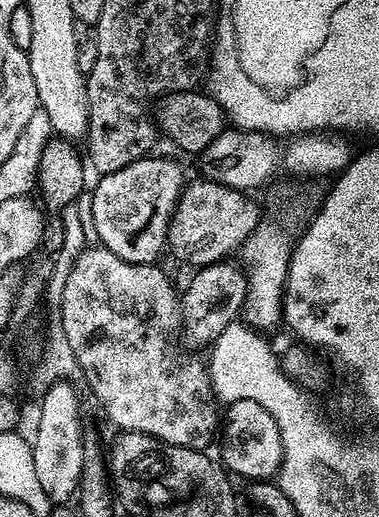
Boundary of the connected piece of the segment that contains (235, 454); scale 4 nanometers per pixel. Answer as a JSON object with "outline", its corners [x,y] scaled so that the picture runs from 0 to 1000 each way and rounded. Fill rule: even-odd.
{"outline":[[[639,774],[607,779],[596,785],[583,822],[583,884],[586,901],[617,921],[652,925],[652,930],[704,930],[723,925],[747,892],[744,849],[720,803],[697,791],[691,783],[665,774]]]}

